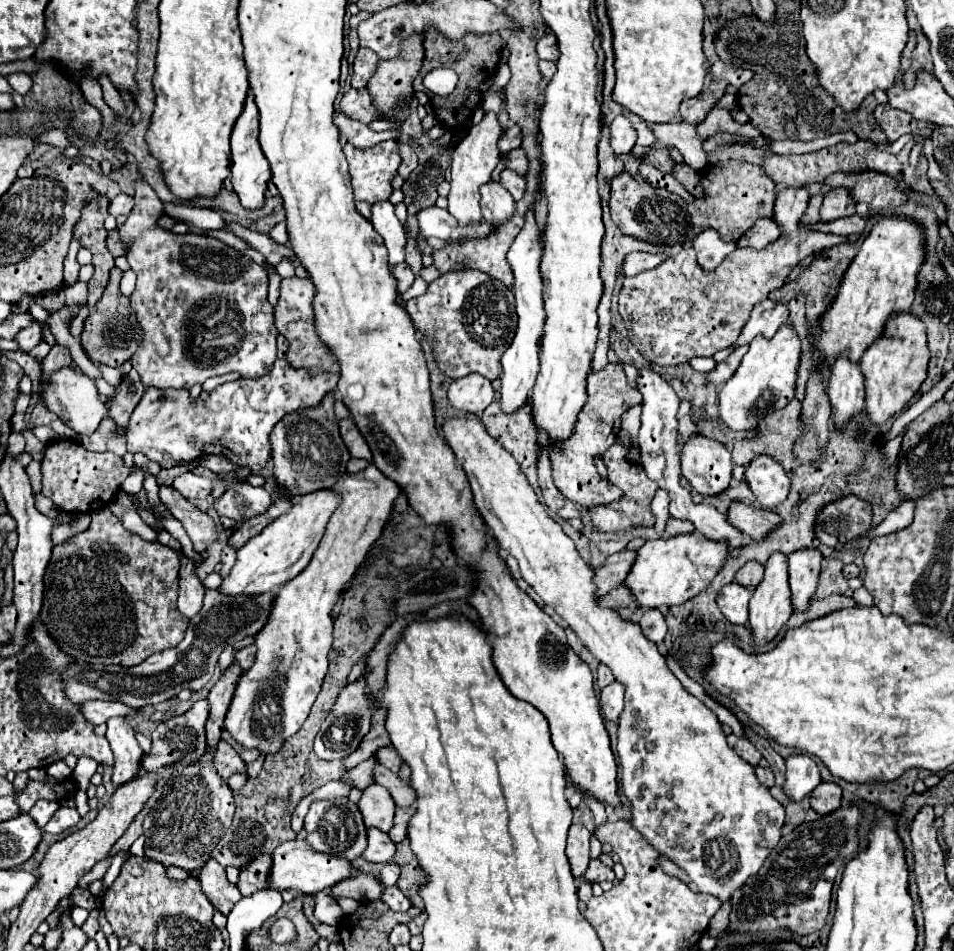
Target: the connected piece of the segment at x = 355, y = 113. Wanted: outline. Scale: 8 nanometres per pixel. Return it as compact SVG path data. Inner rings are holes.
M350 89L340 101L340 111L350 119L356 119L362 123L380 119L380 113L374 109L372 97L368 95L366 89Z

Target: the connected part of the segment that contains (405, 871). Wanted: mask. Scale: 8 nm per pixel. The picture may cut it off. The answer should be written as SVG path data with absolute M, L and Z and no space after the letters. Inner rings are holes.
M414 859L412 863L408 863L408 865L402 867L402 875L400 875L400 879L398 879L398 887L400 887L400 891L410 899L410 903L412 903L414 907L418 907L420 911L424 911L422 897L418 895L420 877L422 877L422 873L420 873L420 869L418 869L418 861Z

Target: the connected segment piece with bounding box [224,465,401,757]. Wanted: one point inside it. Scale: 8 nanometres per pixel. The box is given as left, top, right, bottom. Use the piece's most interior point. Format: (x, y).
(273, 698)

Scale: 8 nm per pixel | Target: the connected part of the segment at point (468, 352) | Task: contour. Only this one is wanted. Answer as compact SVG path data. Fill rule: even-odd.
M474 269L448 271L428 285L426 295L404 303L414 327L426 333L434 347L438 367L452 379L480 373L490 381L502 373L500 357L516 329L514 295L502 281Z

